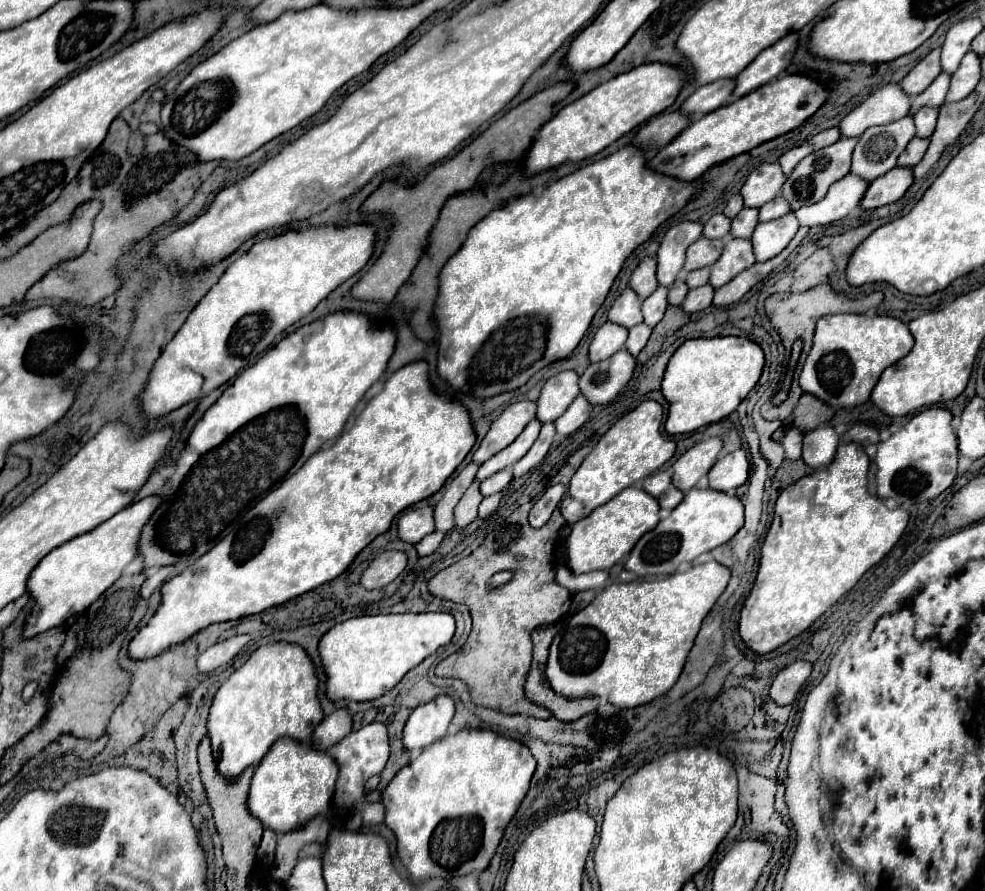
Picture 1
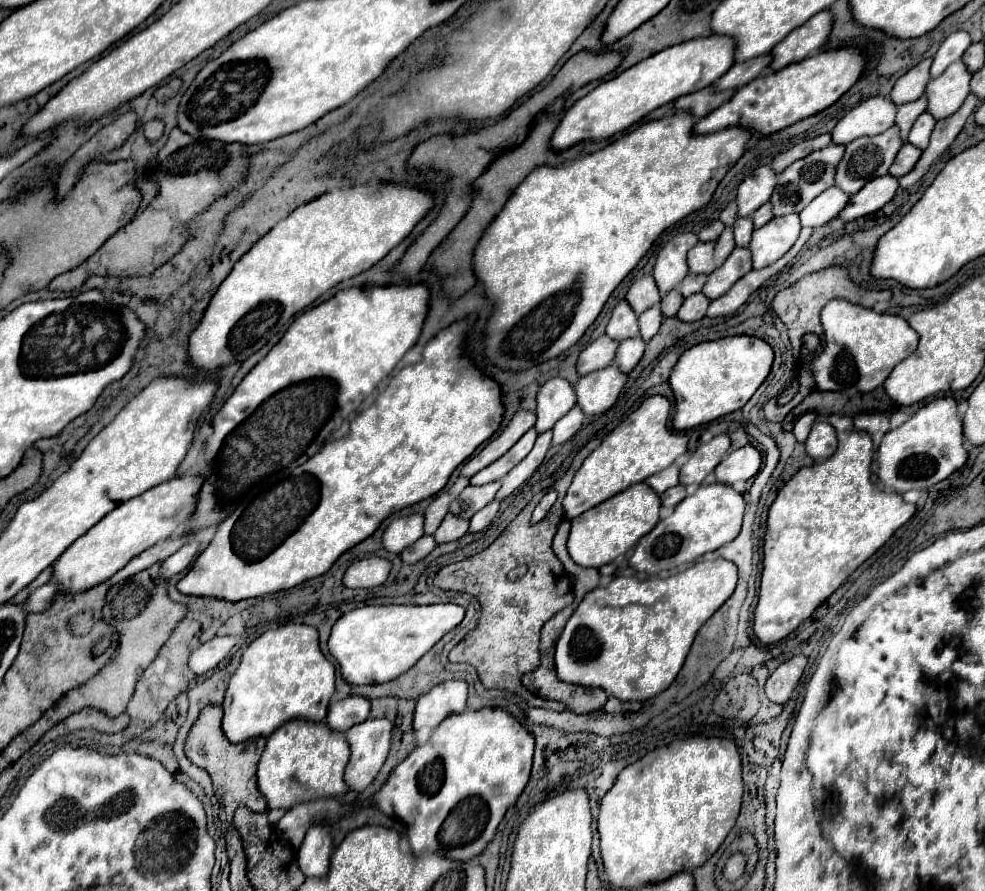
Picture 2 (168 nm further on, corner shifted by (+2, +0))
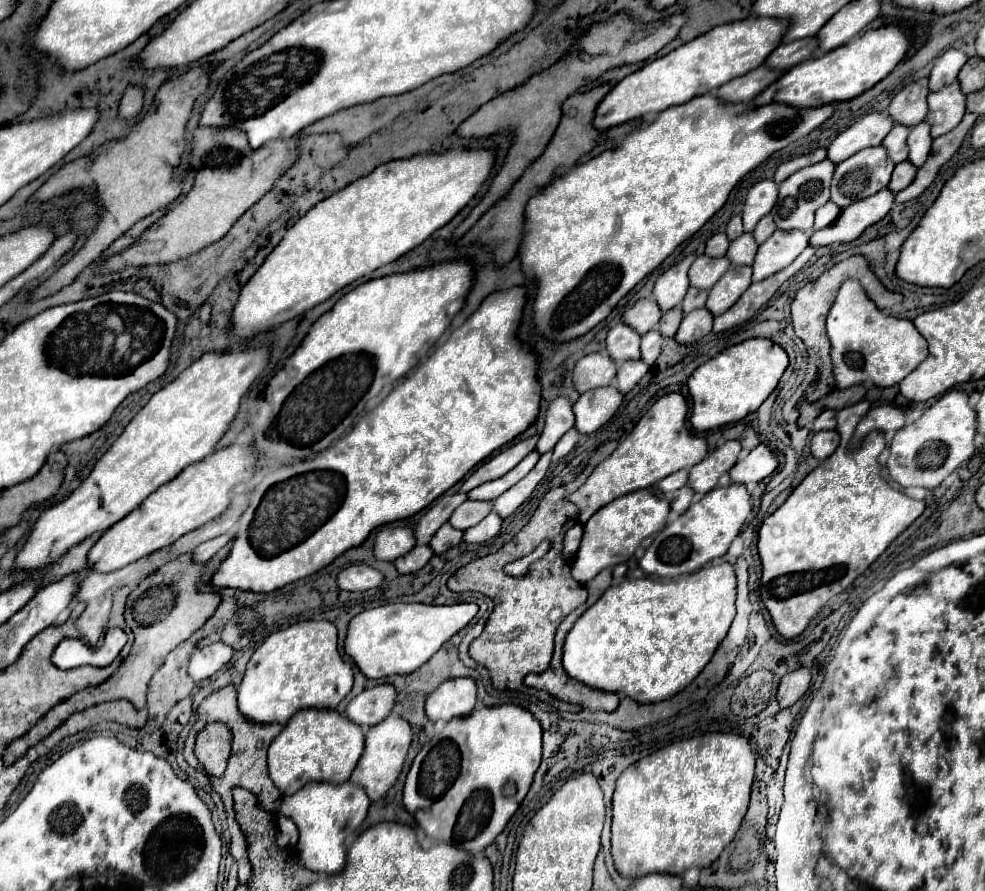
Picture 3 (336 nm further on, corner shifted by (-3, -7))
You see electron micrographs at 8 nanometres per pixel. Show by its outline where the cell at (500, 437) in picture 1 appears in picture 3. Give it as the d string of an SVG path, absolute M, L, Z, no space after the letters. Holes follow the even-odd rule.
M532 435L528 439L522 439L506 449L502 449L500 453L496 453L492 459L488 459L486 463L482 463L460 487L460 491L468 493L470 489L486 483L486 481L492 481L492 479L498 479L502 477L504 473L508 473L512 467L516 467L534 447L536 447L536 441L538 441L538 435Z

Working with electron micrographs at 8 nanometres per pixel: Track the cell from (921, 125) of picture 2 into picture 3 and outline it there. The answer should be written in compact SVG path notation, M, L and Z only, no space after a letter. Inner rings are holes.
M926 121L918 123L916 127L912 127L910 131L910 137L908 137L908 149L910 149L910 155L908 159L920 167L924 165L924 161L928 159L930 155L930 149L932 149L932 137L930 137L930 125Z

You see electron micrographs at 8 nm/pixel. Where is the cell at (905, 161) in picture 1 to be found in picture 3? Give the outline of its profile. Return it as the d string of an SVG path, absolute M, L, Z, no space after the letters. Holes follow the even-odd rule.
M902 161L900 165L896 165L896 169L894 169L894 173L892 173L892 179L890 179L890 183L888 183L888 189L894 191L894 193L906 189L906 187L914 181L916 171L918 171L918 169L916 169L910 161Z

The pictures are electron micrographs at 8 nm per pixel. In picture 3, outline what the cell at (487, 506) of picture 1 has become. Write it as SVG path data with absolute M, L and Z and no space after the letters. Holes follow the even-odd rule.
M492 511L488 517L484 517L476 527L466 529L464 531L464 541L466 543L484 543L488 539L492 539L498 531L500 531L502 519L496 511Z

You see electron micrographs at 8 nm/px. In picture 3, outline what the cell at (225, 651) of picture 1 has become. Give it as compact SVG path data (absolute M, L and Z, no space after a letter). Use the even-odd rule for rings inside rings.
M222 641L212 643L208 647L202 647L198 651L194 651L194 655L190 657L190 667L188 667L188 675L194 681L202 681L212 677L222 665L226 665L234 655L234 649L230 645L224 645Z

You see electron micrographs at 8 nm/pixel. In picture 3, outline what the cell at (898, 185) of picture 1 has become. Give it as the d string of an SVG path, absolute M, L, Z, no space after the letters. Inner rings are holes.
M882 189L870 199L860 199L858 203L852 203L850 207L844 207L840 217L826 229L814 231L810 237L810 243L814 247L830 245L830 243L848 243L862 235L862 231L868 225L878 223L894 203L894 193L890 189Z

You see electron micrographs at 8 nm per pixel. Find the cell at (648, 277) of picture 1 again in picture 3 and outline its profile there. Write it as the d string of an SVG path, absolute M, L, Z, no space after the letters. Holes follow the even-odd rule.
M646 297L646 299L636 301L636 303L624 313L622 321L624 321L626 325L630 325L632 329L636 329L640 335L644 335L644 333L648 333L650 329L654 329L654 327L658 325L660 317L662 317L662 311L660 311L658 303L656 303L654 299L648 299L648 297Z

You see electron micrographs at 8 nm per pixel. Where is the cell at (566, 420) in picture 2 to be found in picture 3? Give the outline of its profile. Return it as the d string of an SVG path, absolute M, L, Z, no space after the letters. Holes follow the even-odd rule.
M572 427L570 431L566 431L566 433L562 435L562 439L556 443L554 453L552 453L552 459L554 459L554 461L558 461L558 459L562 459L564 455L568 455L568 453L576 447L578 437L580 437L580 433L578 433L578 429L576 429L576 427Z

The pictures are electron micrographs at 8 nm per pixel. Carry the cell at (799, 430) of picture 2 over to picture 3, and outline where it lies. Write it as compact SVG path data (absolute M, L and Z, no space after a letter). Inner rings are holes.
M822 411L818 417L816 417L816 421L812 423L812 433L818 433L818 431L822 431L822 429L834 429L836 427L836 421L834 421L834 415L836 415L836 411Z

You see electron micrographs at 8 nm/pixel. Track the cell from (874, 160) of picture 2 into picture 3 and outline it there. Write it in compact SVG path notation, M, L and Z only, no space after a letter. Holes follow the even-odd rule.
M886 147L862 149L850 159L836 165L832 177L832 201L838 207L848 207L854 201L874 195L888 187L894 163L886 155Z

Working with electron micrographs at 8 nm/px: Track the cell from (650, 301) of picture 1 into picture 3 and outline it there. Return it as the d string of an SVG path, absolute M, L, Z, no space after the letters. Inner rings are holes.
M652 329L648 331L644 337L642 337L642 359L652 365L660 353L660 347L662 347L662 335L658 329Z

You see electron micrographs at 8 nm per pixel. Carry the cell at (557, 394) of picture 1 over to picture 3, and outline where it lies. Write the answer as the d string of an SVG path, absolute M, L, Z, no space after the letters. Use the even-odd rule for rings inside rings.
M556 397L548 409L546 409L546 425L544 431L538 439L536 451L538 453L546 453L550 451L558 439L574 427L574 413L572 413L572 403L568 401L568 397Z

